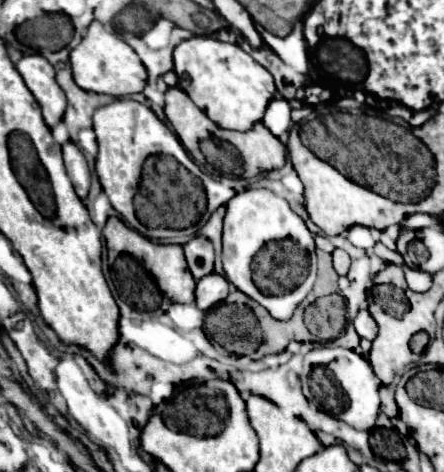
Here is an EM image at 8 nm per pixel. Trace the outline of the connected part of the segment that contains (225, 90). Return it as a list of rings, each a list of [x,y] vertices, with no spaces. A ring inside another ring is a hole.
[[[190,37],[182,41],[174,49],[174,71],[180,77],[180,87],[188,93],[188,97],[222,129],[248,131],[256,121],[262,119],[266,105],[272,101],[276,87],[272,75],[260,63],[256,63],[246,51],[242,51],[236,43],[224,43],[212,37]]]

